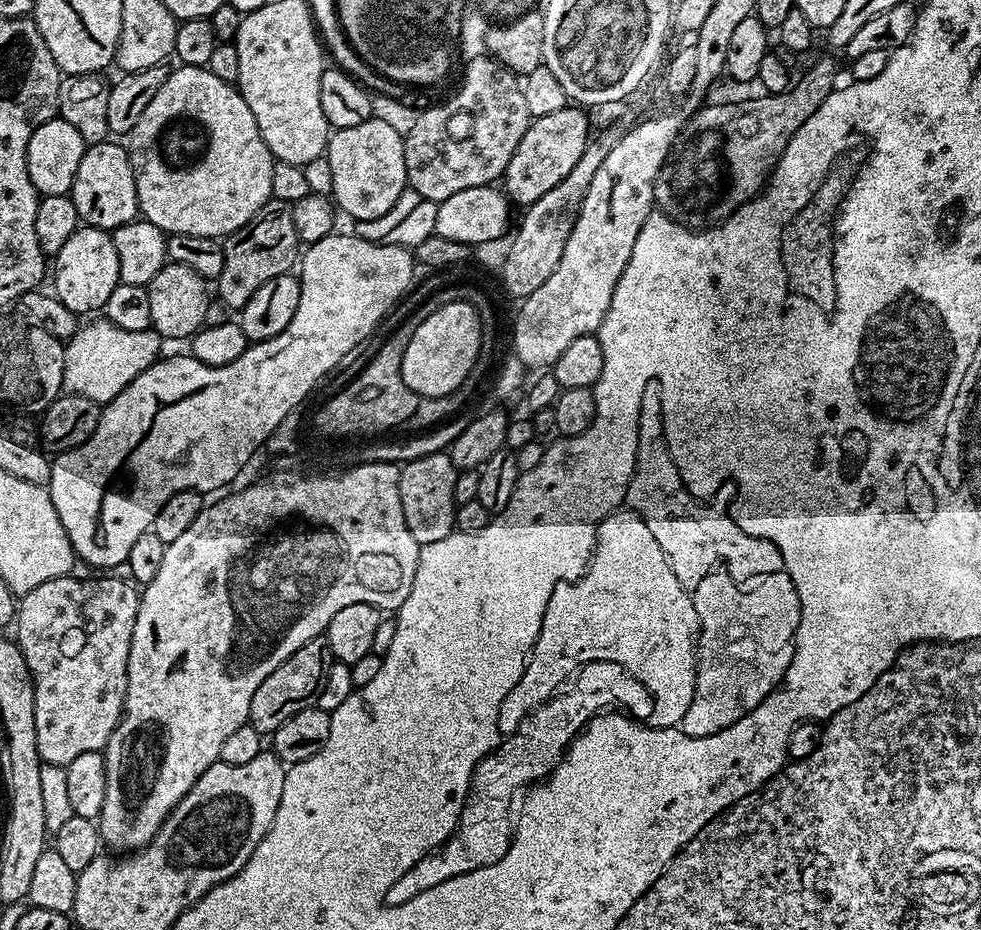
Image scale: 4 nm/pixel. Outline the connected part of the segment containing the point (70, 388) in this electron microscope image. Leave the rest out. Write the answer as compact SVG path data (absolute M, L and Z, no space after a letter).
M96 318L93 324L77 327L76 333L67 341L64 350L64 388L68 392L77 392L79 396L85 396L97 402L107 402L112 400L123 390L126 385L138 374L145 372L151 364L155 364L161 355L161 337L149 330L122 330L114 326L106 318Z

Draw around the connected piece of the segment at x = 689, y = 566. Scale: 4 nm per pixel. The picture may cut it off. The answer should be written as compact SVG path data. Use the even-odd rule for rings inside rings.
M659 380L646 382L638 414L638 450L634 474L628 483L626 504L650 526L650 534L658 542L674 578L691 594L708 572L723 565L733 577L752 576L784 571L779 543L767 540L764 534L751 536L741 530L723 511L715 512L707 503L695 500L686 490L672 461L668 441L664 438L664 415Z

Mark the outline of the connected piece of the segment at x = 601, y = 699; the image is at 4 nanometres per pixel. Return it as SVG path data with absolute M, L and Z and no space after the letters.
M601 660L587 665L580 675L575 677L573 688L565 687L543 704L538 704L530 715L524 717L514 734L503 737L491 754L480 759L456 828L443 843L447 848L481 848L485 854L494 850L505 852L516 834L518 797L548 779L574 737L601 712L619 710L641 722L651 721L654 702L650 690L646 690L646 686L642 686L642 682L638 682L638 678L631 676L618 662Z

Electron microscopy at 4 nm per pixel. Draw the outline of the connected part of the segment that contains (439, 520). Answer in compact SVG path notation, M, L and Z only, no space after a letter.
M444 450L409 460L400 468L398 494L402 498L402 518L406 518L406 530L414 534L420 545L439 542L453 532L458 507L454 498L457 475L451 455Z

